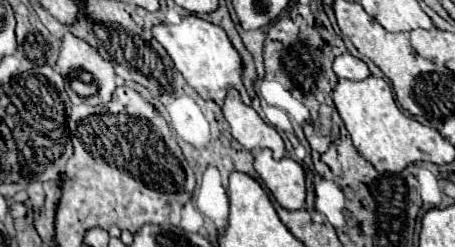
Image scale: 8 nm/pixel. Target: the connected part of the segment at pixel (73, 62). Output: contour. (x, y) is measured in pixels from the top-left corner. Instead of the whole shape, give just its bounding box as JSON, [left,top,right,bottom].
[57,32,117,104]

